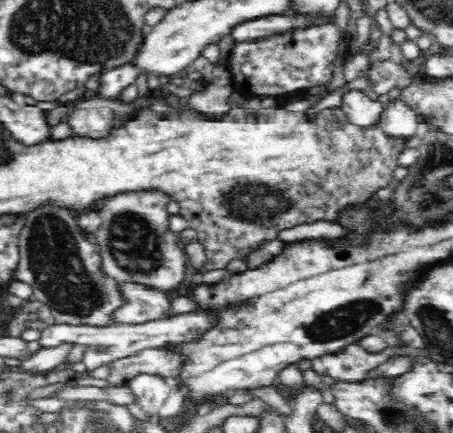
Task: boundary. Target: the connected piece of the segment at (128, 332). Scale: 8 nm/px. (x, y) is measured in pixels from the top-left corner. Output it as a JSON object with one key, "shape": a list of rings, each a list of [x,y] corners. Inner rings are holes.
{"shape":[[[187,314],[169,315],[168,317],[150,320],[141,324],[110,324],[100,325],[72,325],[71,323],[50,323],[48,327],[40,329],[40,347],[56,347],[60,343],[84,344],[87,350],[82,354],[82,363],[91,372],[102,365],[110,364],[117,359],[136,355],[142,349],[162,347],[164,343],[180,343],[185,338],[193,338],[204,331],[212,324],[212,318],[208,314]],[[103,347],[105,350],[99,351]]]}

